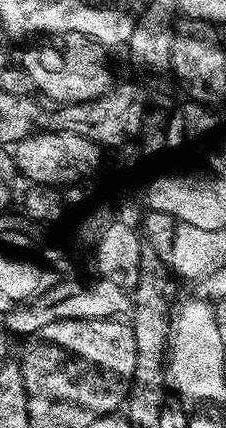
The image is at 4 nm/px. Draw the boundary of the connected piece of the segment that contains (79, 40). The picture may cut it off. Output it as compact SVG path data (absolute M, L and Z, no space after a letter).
M63 32L51 35L43 44L34 44L20 60L20 66L32 78L35 89L59 105L88 102L100 98L112 87L110 68L106 65L107 49L84 34Z

